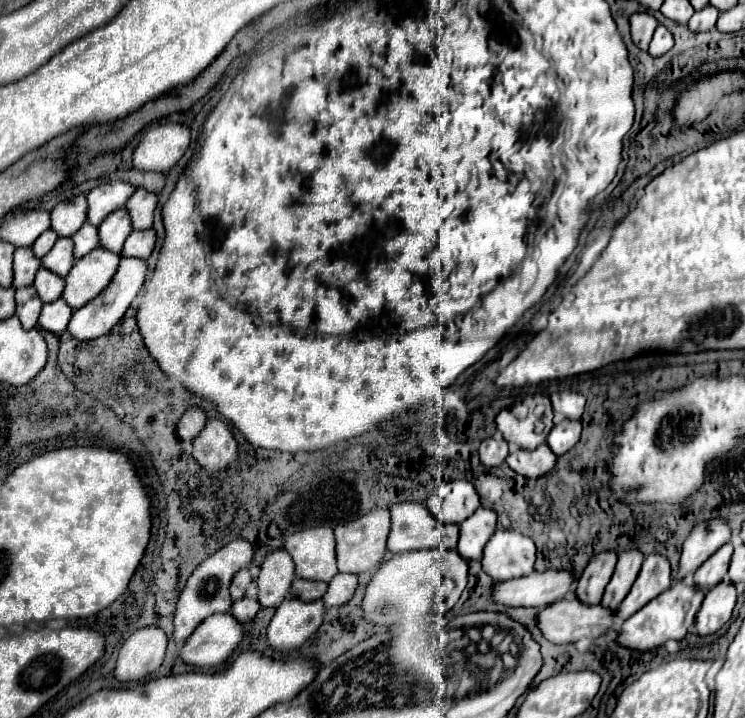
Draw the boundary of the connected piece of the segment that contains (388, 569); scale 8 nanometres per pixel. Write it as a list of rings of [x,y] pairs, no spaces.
[[[420,549],[402,555],[392,555],[384,561],[372,581],[368,583],[366,597],[362,601],[364,617],[376,625],[394,625],[410,615],[426,615],[442,605],[446,611],[460,599],[468,577],[468,563],[456,549]]]

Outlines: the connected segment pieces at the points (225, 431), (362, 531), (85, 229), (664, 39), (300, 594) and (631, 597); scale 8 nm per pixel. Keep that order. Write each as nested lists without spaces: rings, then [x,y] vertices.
[[[208,419],[192,441],[192,457],[210,471],[228,467],[236,459],[236,439],[222,419]]]
[[[376,509],[356,521],[350,521],[346,525],[338,525],[334,531],[336,531],[338,571],[364,573],[372,567],[376,567],[386,553],[386,537],[390,531],[390,513],[388,513],[388,509]]]
[[[86,221],[86,223],[76,231],[76,235],[72,237],[72,241],[74,241],[74,257],[80,259],[80,257],[84,257],[86,253],[90,253],[90,249],[98,247],[98,243],[100,243],[98,229]]]
[[[658,25],[656,31],[654,31],[654,37],[652,37],[652,41],[650,41],[648,53],[654,55],[654,57],[660,57],[660,55],[664,55],[666,51],[670,51],[672,45],[674,45],[672,33],[670,33],[664,25]]]
[[[296,579],[290,587],[290,593],[292,593],[292,597],[302,599],[302,601],[316,601],[316,599],[322,599],[326,589],[328,589],[328,585],[322,583],[322,581]]]
[[[660,553],[648,555],[642,563],[642,569],[640,569],[638,579],[634,581],[630,593],[618,607],[612,629],[618,632],[624,619],[632,617],[638,609],[642,609],[648,601],[652,601],[652,597],[666,591],[670,587],[670,583],[672,583],[670,561]]]

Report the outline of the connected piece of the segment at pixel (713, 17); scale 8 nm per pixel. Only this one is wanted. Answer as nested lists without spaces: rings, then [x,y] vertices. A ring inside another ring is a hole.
[[[708,5],[708,7],[704,7],[702,11],[696,11],[696,13],[692,15],[692,19],[688,21],[688,27],[690,27],[692,31],[710,31],[710,29],[716,27],[718,13],[720,13],[718,9],[714,9],[712,5]]]

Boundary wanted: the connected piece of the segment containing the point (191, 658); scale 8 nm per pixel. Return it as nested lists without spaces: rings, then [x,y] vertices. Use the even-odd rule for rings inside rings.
[[[230,615],[206,617],[180,649],[180,659],[196,667],[224,663],[242,639],[242,625]]]

